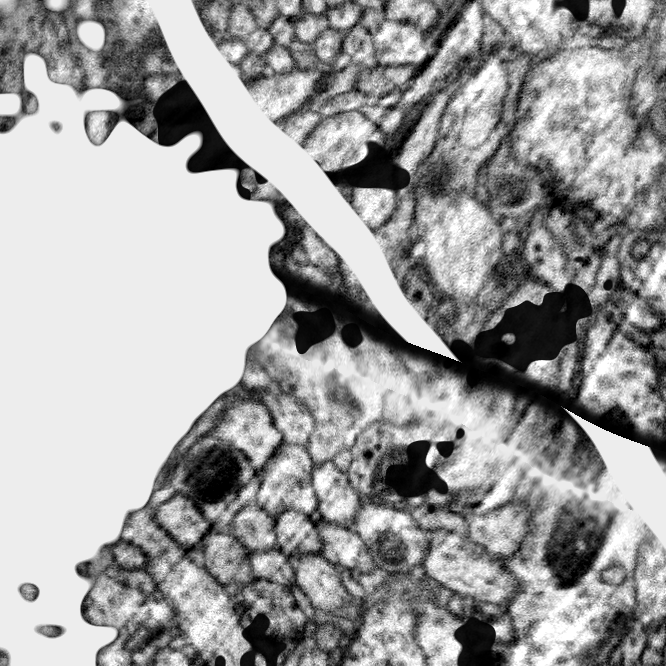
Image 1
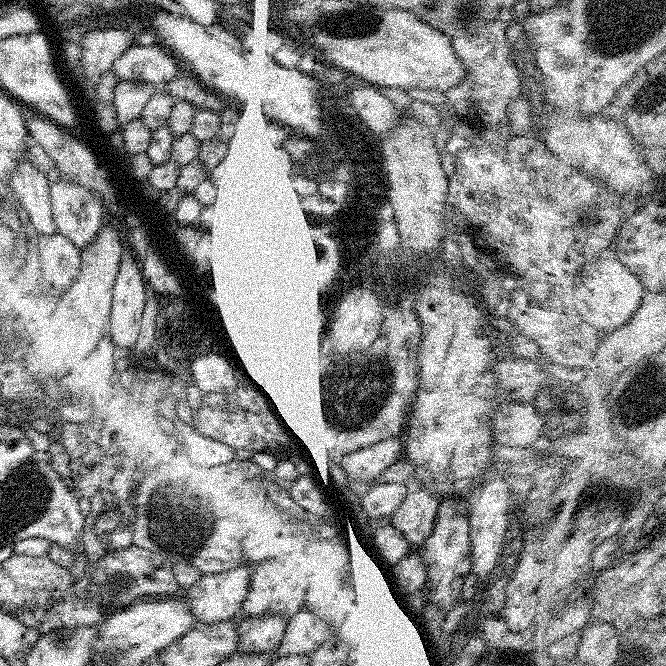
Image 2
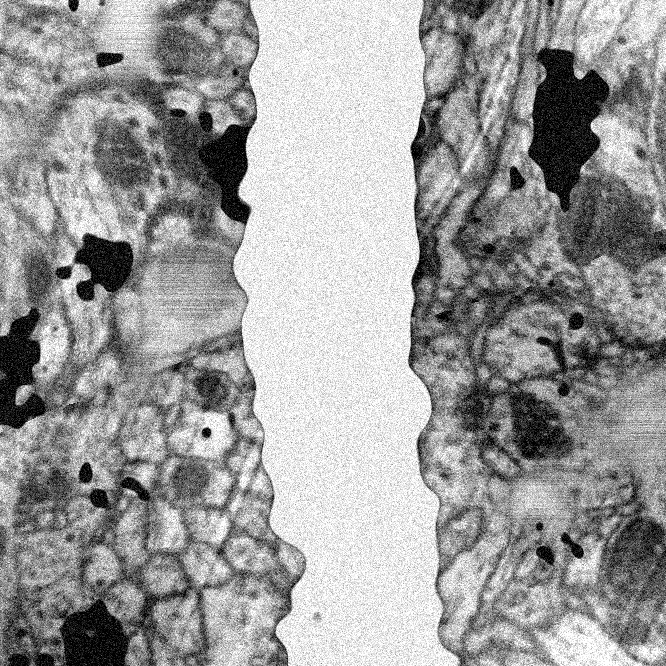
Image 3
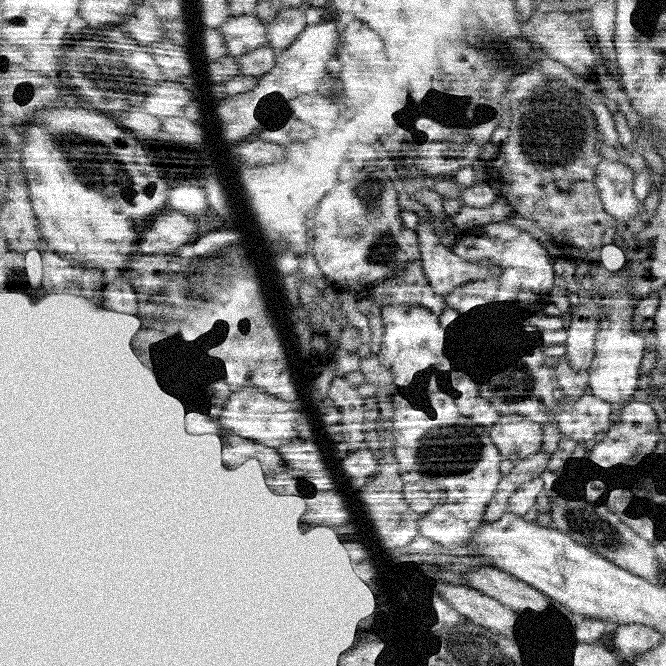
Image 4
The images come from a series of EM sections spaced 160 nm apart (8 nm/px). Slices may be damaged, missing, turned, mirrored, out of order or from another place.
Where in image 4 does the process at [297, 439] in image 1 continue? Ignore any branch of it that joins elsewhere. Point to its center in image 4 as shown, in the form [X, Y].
[254, 416]

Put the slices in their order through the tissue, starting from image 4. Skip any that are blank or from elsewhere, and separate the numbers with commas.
4, 3, 2, 1

